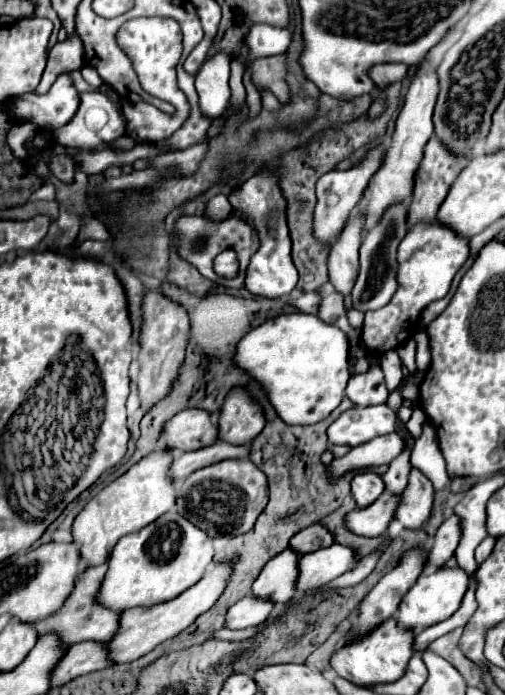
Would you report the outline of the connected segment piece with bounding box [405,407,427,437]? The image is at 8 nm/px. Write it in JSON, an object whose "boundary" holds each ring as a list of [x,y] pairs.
{"boundary":[[[413,407],[413,415],[411,415],[411,419],[405,423],[405,427],[413,433],[413,437],[419,437],[419,435],[421,435],[421,427],[423,427],[425,421],[427,421],[425,411],[423,411],[421,407]]]}

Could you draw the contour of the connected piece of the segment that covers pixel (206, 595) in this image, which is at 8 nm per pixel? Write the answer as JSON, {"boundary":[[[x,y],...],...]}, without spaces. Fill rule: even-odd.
{"boundary":[[[217,563],[211,565],[207,569],[207,573],[203,575],[203,579],[193,585],[191,589],[187,589],[185,593],[181,593],[179,597],[167,601],[167,603],[159,603],[153,607],[137,607],[137,609],[129,609],[119,617],[119,629],[115,631],[115,635],[107,641],[107,651],[109,651],[109,661],[111,663],[131,663],[143,655],[147,655],[149,651],[153,651],[159,643],[175,637],[177,633],[181,633],[183,629],[187,629],[201,613],[205,613],[209,607],[213,607],[213,603],[219,599],[219,595],[223,593],[227,581],[229,581],[229,565],[225,563]]]}

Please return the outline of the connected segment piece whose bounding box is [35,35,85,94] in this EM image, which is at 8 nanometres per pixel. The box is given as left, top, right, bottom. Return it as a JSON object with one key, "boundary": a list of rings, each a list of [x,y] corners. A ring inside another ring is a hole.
{"boundary":[[[73,35],[71,39],[57,43],[51,51],[49,51],[49,59],[47,59],[47,67],[43,71],[43,79],[39,83],[39,87],[35,89],[37,94],[45,94],[49,89],[49,85],[55,81],[57,75],[65,73],[65,71],[73,71],[73,69],[81,69],[85,65],[83,61],[83,43],[77,35]]]}

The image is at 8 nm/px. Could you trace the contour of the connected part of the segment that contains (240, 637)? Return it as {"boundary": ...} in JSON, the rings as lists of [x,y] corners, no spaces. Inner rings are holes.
{"boundary":[[[257,625],[257,627],[251,627],[251,629],[243,629],[243,631],[233,631],[233,629],[223,627],[213,633],[213,638],[217,640],[245,641],[245,639],[251,639],[255,633],[259,633],[259,629],[263,629],[263,625]]]}

